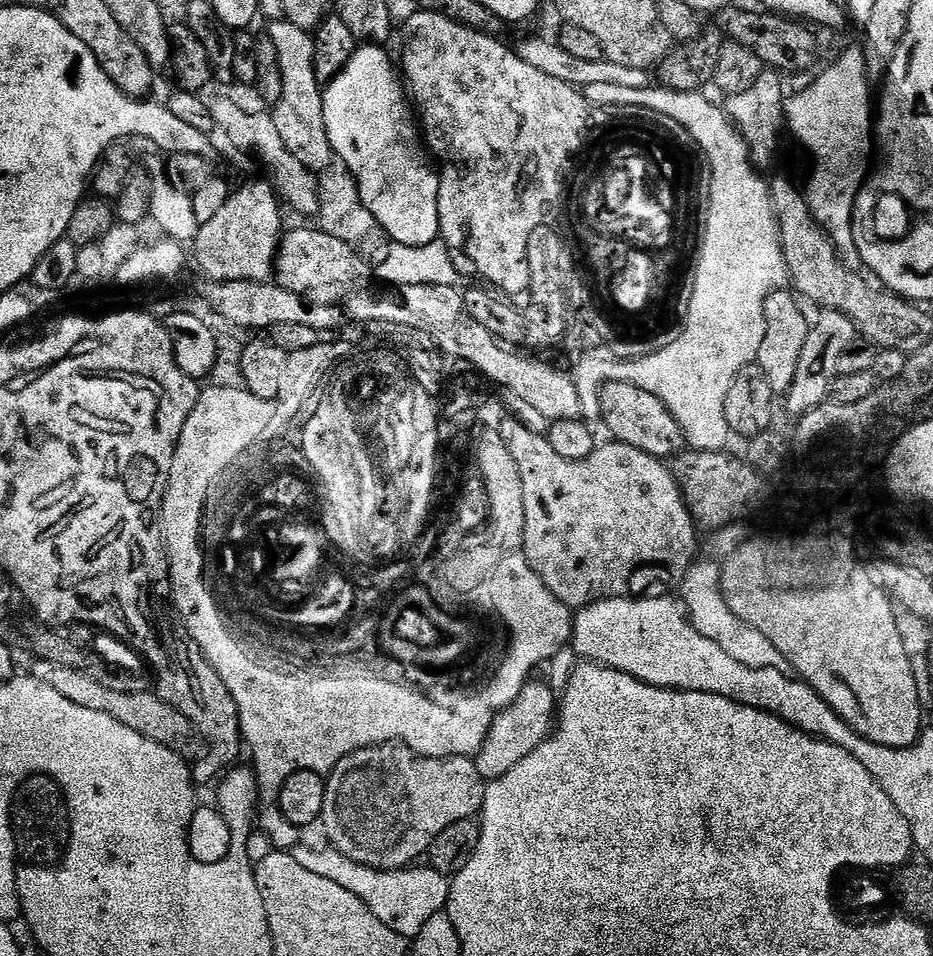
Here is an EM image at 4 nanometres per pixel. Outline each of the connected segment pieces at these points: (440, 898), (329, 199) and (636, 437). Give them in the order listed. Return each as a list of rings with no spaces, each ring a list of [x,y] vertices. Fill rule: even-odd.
[[[279,822],[268,824],[264,828],[268,840],[280,850],[291,850],[292,857],[300,866],[314,874],[321,874],[330,881],[336,881],[340,886],[350,890],[358,898],[362,898],[370,910],[374,911],[386,926],[405,938],[414,938],[422,926],[447,907],[449,894],[449,879],[430,866],[409,866],[405,869],[381,869],[366,867],[344,853],[328,846],[326,850],[318,850],[310,846],[294,847],[302,836],[301,829],[292,824]]]
[[[332,146],[328,147],[328,163],[320,168],[317,180],[319,214],[316,222],[319,231],[330,234],[338,241],[346,242],[370,268],[386,262],[392,241],[370,210],[364,206],[355,178]]]
[[[606,382],[601,385],[598,398],[601,423],[604,422],[617,443],[634,446],[643,453],[663,460],[677,455],[677,451],[685,445],[684,434],[675,418],[666,410],[665,404],[649,391],[629,383]]]

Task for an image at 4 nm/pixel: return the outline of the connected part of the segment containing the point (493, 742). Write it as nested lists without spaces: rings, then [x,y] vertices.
[[[528,682],[511,704],[497,713],[496,720],[486,734],[484,745],[474,756],[478,766],[478,774],[486,782],[502,778],[502,774],[510,774],[522,758],[534,754],[538,746],[552,734],[554,721],[558,716],[558,696],[547,682]]]

